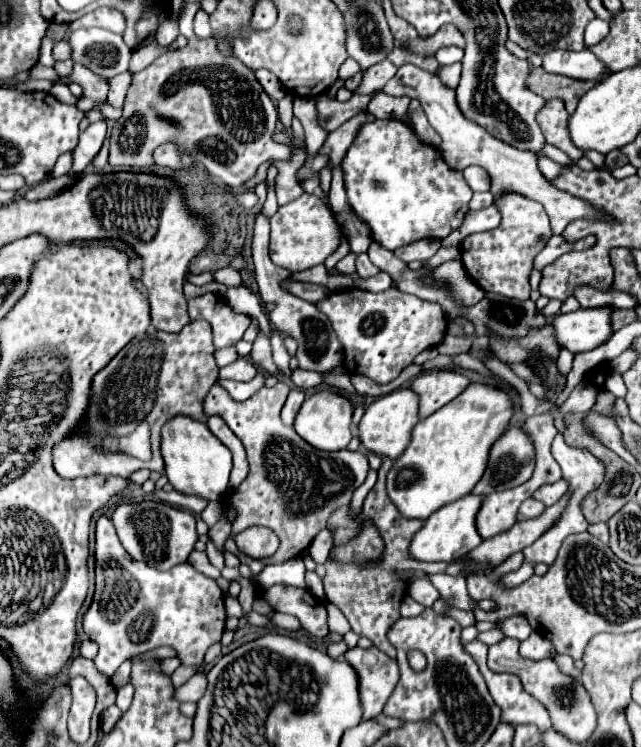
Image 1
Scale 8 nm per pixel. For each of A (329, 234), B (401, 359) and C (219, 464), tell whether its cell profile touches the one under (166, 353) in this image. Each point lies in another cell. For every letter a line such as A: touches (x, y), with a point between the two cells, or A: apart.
A: apart
B: apart
C: touches (161, 435)

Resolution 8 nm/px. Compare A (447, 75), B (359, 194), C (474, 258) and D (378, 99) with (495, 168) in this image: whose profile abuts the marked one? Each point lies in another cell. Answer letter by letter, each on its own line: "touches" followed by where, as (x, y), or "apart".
A: touches (444, 83)
B: touches (446, 162)
C: touches (534, 201)
D: touches (395, 96)

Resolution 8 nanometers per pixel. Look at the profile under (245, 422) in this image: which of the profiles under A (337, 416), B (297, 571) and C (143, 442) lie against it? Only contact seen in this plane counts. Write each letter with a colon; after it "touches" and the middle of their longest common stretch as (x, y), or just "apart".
A: touches (315, 447)
B: touches (275, 563)
C: apart

